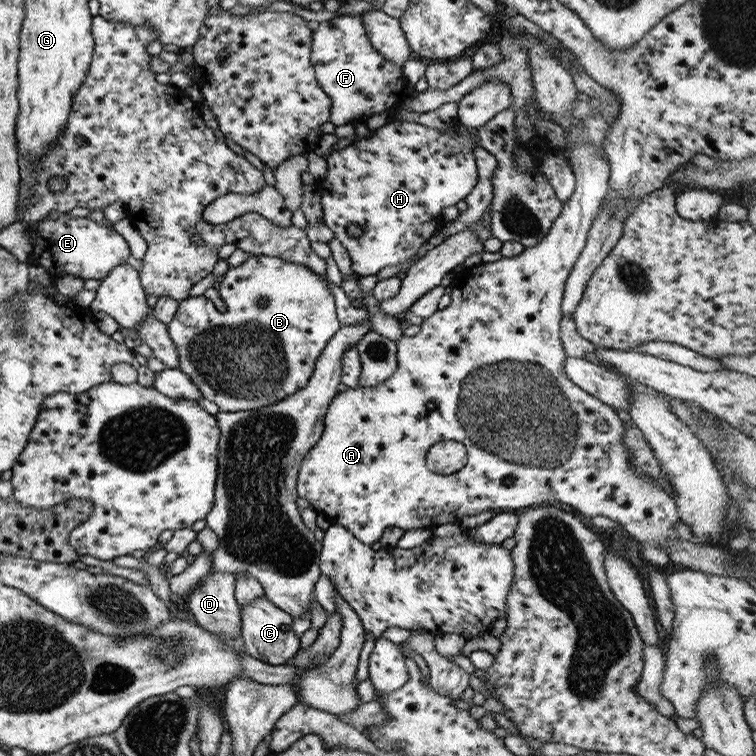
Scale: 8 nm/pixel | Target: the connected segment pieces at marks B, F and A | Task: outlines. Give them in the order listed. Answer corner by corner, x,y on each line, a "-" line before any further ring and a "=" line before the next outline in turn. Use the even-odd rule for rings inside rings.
251,255
239,266
228,268
222,276
218,278
216,287
220,302
225,306
223,312
219,312
213,305
213,302
204,295
189,296
178,301
178,307
171,322
166,324
167,336
169,336
169,339
172,341
177,351
177,368
188,376
188,379
197,387
197,390
199,390
200,396
213,402
221,412
239,412
241,410
255,410
269,406
270,404
275,404
283,400
286,396
291,396
294,392
297,392
298,389
303,388
313,372
317,357
321,354
321,351
325,348
329,339
335,335
335,332
337,332
337,329
341,325
337,320
334,298
327,288
326,281
320,276
317,276
314,272
311,272
308,268
293,262
285,262
277,256
=
364,12
341,14
319,22
317,29
312,32
309,62
319,88
330,100
328,122
335,127
367,120
379,112
392,114
409,98
405,94
407,83
403,78
404,69
387,62
372,48
360,19
=
575,139
570,146
570,167
574,174
574,190
567,202
563,202
559,214
551,223
547,234
536,245
524,247
521,253
514,257
500,257
493,262
464,267
462,266
452,276
448,287
450,303
441,310
436,310
431,316
423,319
419,331
414,336
401,336
396,345
396,369
393,374
381,384
375,386
356,386
338,392
328,404
323,419
323,428
318,442
312,446
303,457
298,468
296,493
299,498
305,498
315,513
324,514
332,523
342,526
358,542
371,548
388,526
397,527
404,531
434,528
443,523
459,523
463,517
491,510
513,510
525,506
567,504
585,516
605,516
617,522
623,532
627,533
637,543
652,547
667,547
669,540
677,538
676,526
680,518
672,497
667,496
662,488
644,472
636,472
630,464
628,450
623,446
623,422
617,417
617,412
603,404
598,398
592,397
577,385
573,384
564,373
563,361
566,359
560,342
559,321
562,317
560,302
564,282
571,267
584,247
591,221
597,216
603,197
607,195
609,163
603,153
596,151
587,141
-
441,440
455,440
463,443
466,448
466,463
453,474
442,475
430,472
425,464
427,449

